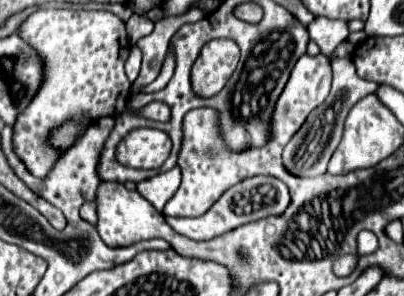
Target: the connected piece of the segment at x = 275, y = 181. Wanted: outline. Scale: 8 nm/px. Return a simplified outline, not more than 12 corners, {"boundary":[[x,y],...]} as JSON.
{"boundary":[[279,178],[229,188],[199,218],[165,218],[181,236],[209,240],[279,216],[291,202]]}

